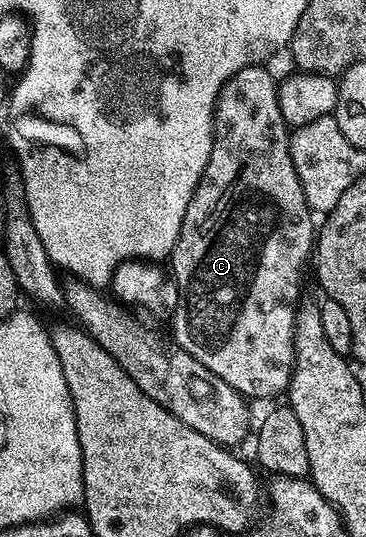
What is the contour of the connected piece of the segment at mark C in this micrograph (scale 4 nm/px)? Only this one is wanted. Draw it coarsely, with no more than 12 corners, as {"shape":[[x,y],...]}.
{"shape":[[237,70],[169,257],[175,343],[284,395],[317,220]]}

